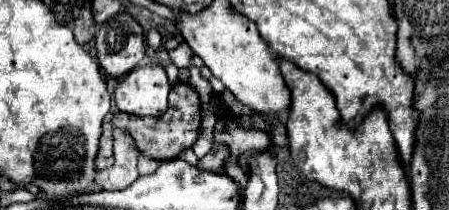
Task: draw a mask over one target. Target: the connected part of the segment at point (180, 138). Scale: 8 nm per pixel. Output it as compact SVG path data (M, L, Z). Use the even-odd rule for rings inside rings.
M179 81L177 85L173 85L173 89L169 93L169 109L161 117L135 117L135 115L117 113L113 117L113 127L127 129L133 135L133 139L135 139L135 143L143 155L157 159L157 161L177 159L179 153L189 149L201 135L199 95L189 83Z

